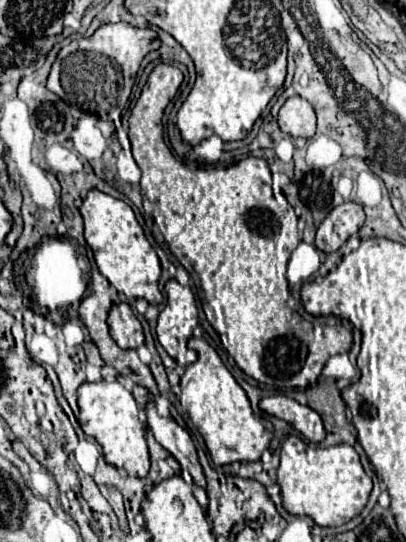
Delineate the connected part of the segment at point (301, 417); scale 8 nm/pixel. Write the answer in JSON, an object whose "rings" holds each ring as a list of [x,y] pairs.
{"rings":[[[269,396],[259,402],[259,408],[269,416],[289,422],[313,444],[319,444],[325,438],[325,430],[323,430],[323,422],[321,422],[319,414],[315,410],[311,410],[309,406],[299,404],[293,398]]]}

